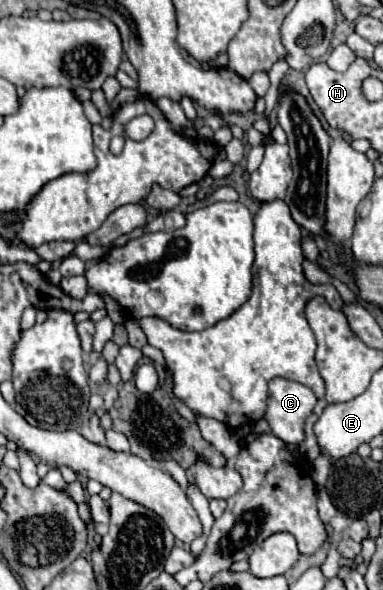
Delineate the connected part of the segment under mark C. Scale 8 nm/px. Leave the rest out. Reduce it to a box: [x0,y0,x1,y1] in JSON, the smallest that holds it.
[264,377,316,445]

